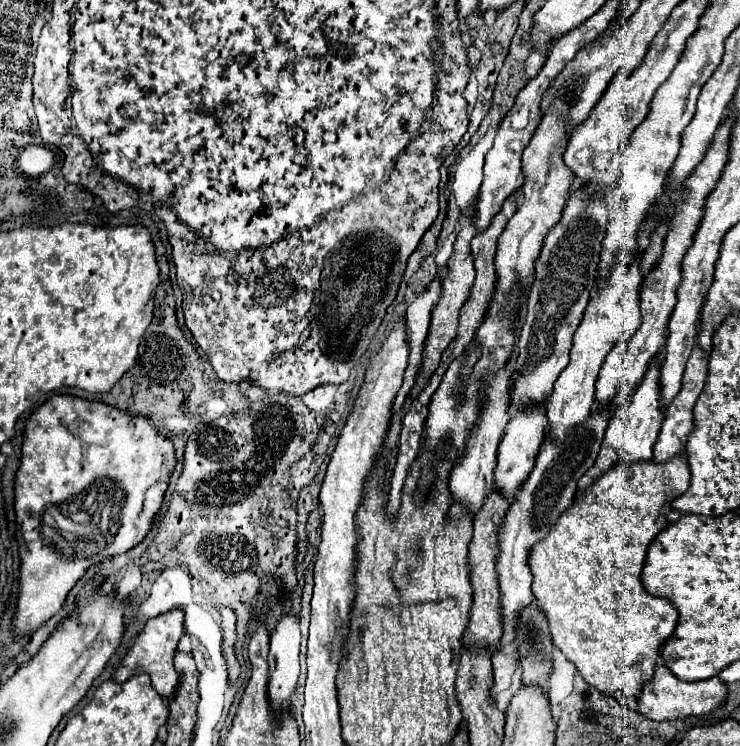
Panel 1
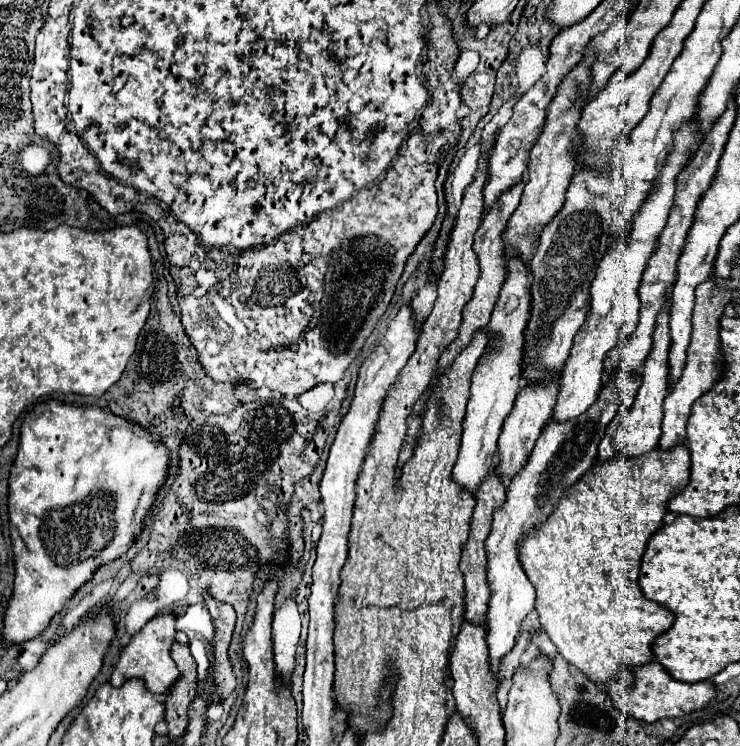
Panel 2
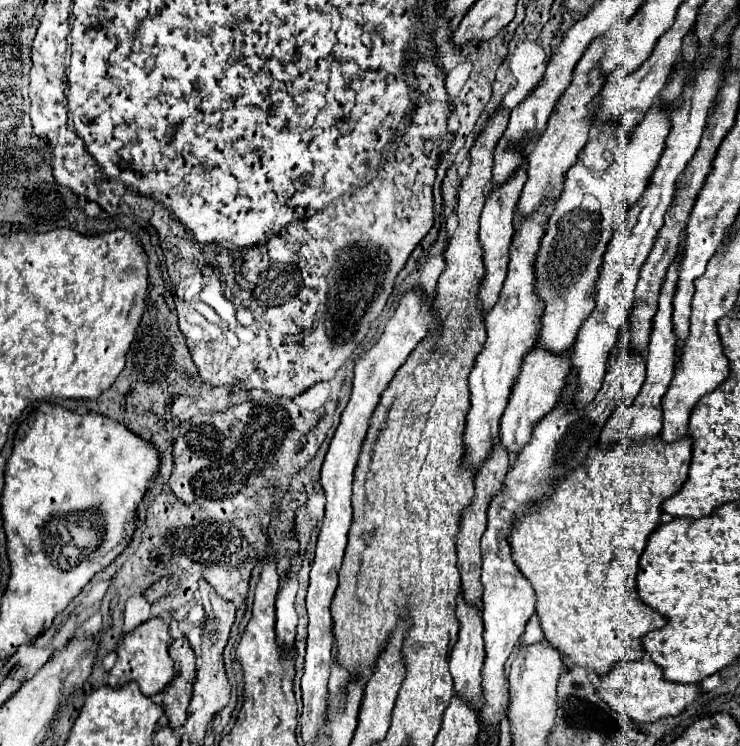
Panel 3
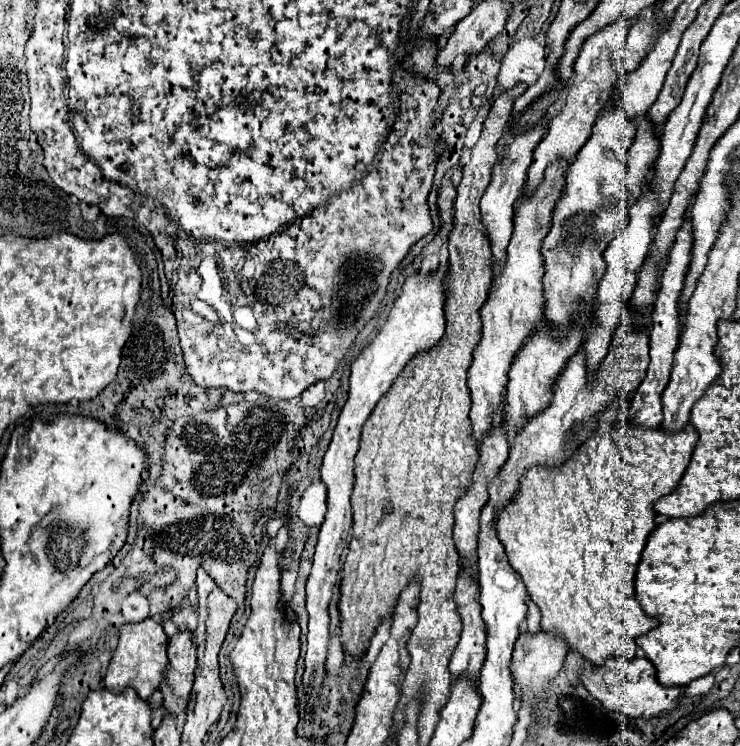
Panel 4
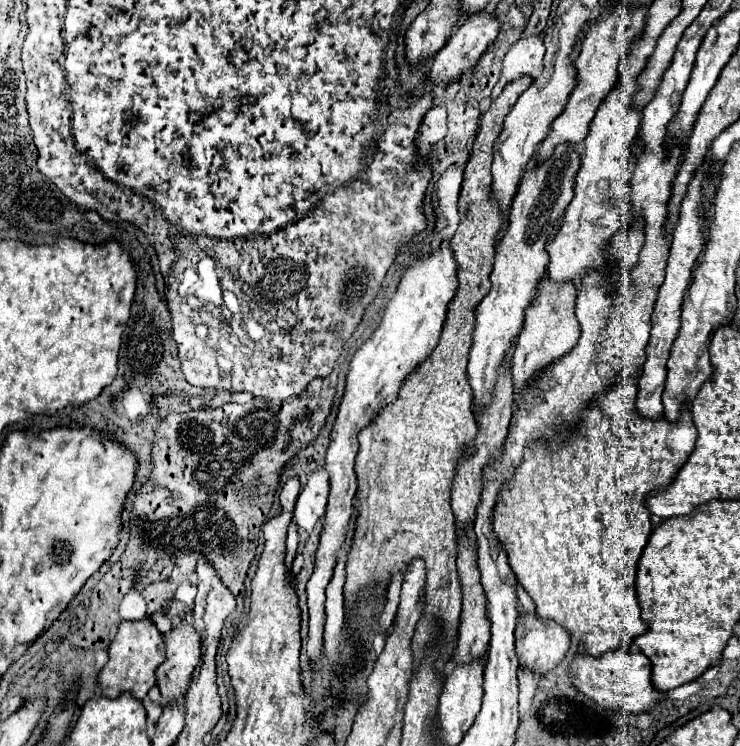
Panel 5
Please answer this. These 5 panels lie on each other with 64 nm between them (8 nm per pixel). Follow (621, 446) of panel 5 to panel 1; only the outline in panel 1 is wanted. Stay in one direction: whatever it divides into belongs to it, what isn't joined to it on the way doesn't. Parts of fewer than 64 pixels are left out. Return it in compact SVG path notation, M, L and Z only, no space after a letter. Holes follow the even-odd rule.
M676 456L676 460L670 460L668 464L656 464L656 462L642 462L642 464L632 464L632 466L624 466L624 464L616 464L614 468L610 468L604 476L600 476L588 490L584 496L580 498L574 498L572 506L560 516L560 520L556 522L556 526L550 530L550 534L540 540L538 544L534 544L534 548L530 550L530 568L532 568L532 574L534 574L534 584L532 584L532 590L534 590L534 596L540 604L540 608L544 610L544 614L548 616L548 624L550 624L550 634L552 634L552 640L554 644L562 650L562 654L572 662L576 664L578 672L582 674L582 678L592 686L596 688L598 692L602 692L604 696L612 696L612 698L628 698L632 702L638 700L640 692L642 692L642 686L646 682L650 682L654 678L654 668L656 668L656 662L658 658L662 656L662 646L664 642L674 634L676 626L678 626L678 612L674 608L674 604L670 604L668 598L658 598L658 596L652 596L646 592L646 588L642 586L642 580L640 580L640 574L642 574L642 566L644 566L644 560L646 560L646 552L648 552L648 546L652 544L652 540L668 528L668 514L672 510L672 502L682 496L690 486L690 470L688 470L688 462L686 462L686 456Z

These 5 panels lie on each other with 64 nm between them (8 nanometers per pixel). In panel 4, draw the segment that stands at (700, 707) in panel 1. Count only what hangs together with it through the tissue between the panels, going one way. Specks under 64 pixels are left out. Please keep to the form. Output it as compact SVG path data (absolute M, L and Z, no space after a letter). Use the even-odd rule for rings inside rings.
M638 654L634 660L610 658L600 668L586 668L582 672L582 682L588 692L602 702L604 708L626 714L630 718L654 718L662 712L672 712L680 706L680 700L684 696L682 686L662 686L658 682L654 664L644 654Z

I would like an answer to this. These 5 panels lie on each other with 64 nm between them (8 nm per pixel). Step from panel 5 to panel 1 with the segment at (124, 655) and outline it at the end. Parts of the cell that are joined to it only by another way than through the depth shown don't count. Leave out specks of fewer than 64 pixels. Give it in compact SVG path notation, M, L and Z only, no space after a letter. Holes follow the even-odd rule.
M178 608L148 620L144 630L138 634L134 646L128 650L128 654L120 662L116 676L114 676L116 682L126 682L128 678L132 678L136 674L146 672L152 678L154 690L164 698L172 698L178 688L178 672L174 670L174 654L176 654L176 646L182 636L184 636L184 612Z

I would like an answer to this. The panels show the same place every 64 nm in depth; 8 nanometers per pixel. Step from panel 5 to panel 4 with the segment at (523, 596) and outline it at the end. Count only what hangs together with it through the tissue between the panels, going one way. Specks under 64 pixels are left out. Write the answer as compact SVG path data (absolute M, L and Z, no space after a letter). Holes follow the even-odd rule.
M528 602L530 606L530 614L528 614L528 622L526 622L526 628L530 634L536 634L538 628L540 628L540 612L534 608L534 602Z

